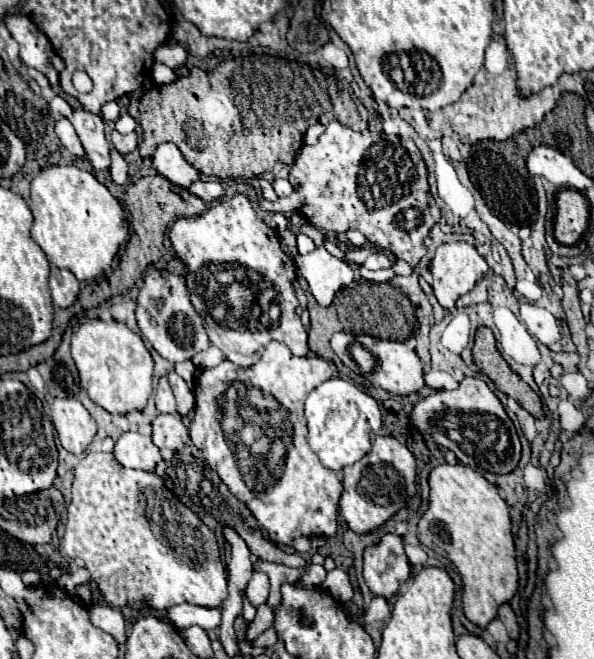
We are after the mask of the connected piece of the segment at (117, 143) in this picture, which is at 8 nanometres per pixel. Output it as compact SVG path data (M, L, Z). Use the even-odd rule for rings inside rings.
M112 131L112 133L110 133L110 139L112 139L114 149L116 149L120 155L128 155L128 153L132 153L132 151L136 149L136 145L138 145L138 137L136 137L136 133L120 135L118 131Z

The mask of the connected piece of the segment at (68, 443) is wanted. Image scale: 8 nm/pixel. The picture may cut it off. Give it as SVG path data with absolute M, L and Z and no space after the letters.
M72 396L54 399L52 423L62 447L74 455L82 455L96 435L96 421L90 417L86 407Z

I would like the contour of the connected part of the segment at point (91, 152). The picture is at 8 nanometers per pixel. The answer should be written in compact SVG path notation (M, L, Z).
M74 111L72 125L94 169L108 169L110 167L110 145L104 133L104 121L94 113Z

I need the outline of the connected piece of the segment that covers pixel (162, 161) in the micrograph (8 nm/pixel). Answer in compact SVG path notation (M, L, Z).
M162 143L158 145L154 157L152 157L152 167L164 175L166 179L170 179L174 185L180 187L190 187L194 181L198 181L198 173L192 165L188 165L188 161L184 161L180 149L172 143Z

